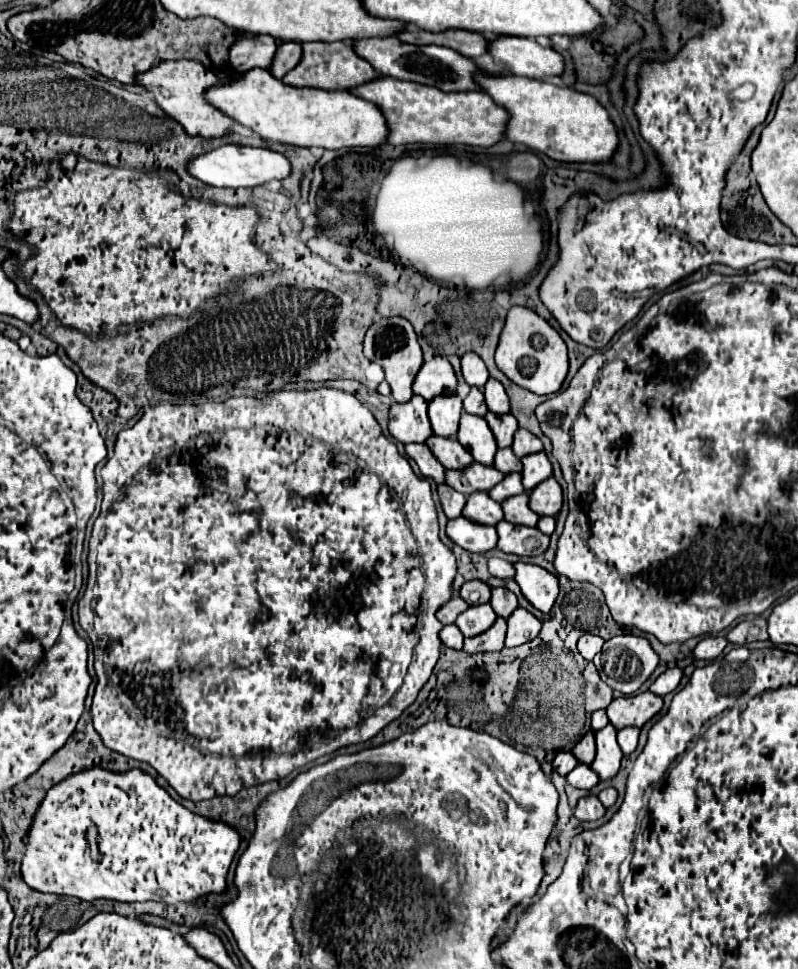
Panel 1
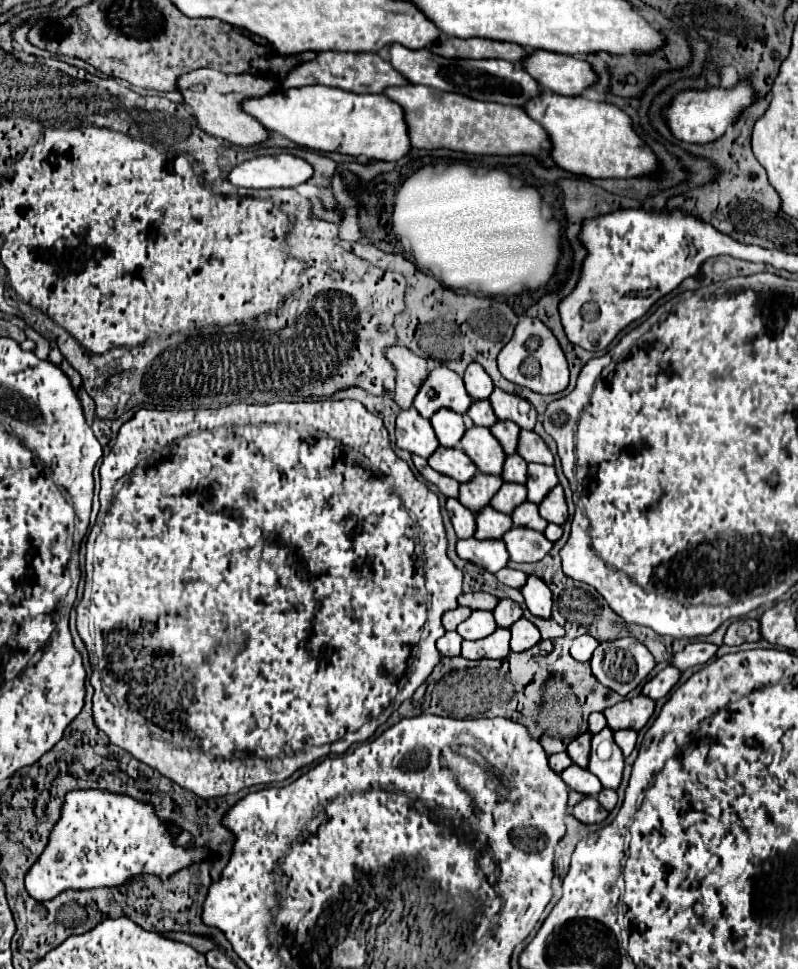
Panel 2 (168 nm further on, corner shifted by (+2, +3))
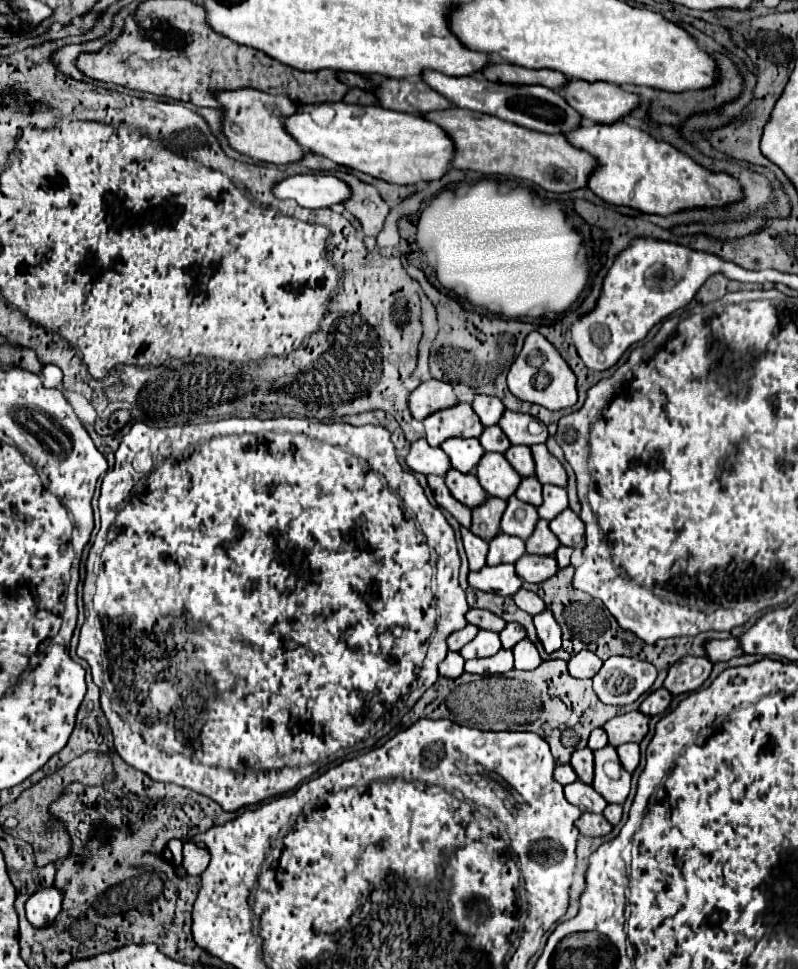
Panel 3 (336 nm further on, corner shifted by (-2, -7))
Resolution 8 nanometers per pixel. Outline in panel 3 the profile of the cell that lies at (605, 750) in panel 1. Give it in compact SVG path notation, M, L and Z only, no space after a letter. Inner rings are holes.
M596 760L596 776L594 776L592 786L606 802L624 804L624 800L630 792L630 774L622 772L620 780L612 780L604 772L604 760Z

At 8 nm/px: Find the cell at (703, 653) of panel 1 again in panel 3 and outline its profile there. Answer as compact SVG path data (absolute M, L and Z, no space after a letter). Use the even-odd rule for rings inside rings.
M686 656L686 658L678 660L668 670L668 676L664 680L664 688L672 696L698 690L704 684L704 680L710 676L710 670L712 670L712 662L710 660Z

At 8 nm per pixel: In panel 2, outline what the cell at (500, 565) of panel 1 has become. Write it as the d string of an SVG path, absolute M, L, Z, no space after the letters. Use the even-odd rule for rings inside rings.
M502 568L496 572L496 578L506 584L506 586L512 586L512 588L520 588L524 582L526 582L526 574L524 572L518 572L518 570L512 570L512 568Z

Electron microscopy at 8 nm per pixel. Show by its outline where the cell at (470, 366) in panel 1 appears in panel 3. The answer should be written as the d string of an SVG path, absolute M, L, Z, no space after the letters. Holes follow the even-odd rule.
M482 394L474 396L472 408L478 414L478 418L480 418L480 422L482 422L484 428L498 424L500 418L502 418L502 414L504 414L504 410L506 410L504 404L498 398L494 398L494 396L482 396Z

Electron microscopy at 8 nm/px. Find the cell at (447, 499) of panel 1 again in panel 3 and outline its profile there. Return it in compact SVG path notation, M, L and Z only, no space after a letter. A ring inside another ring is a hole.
M462 528L462 540L464 540L464 548L466 548L466 556L470 562L470 570L478 572L486 566L486 554L488 554L488 542L474 536L470 530Z

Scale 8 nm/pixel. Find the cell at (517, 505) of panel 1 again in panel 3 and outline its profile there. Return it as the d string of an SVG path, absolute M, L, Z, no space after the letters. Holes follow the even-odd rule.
M540 520L536 524L534 536L530 536L530 540L526 542L526 552L528 554L538 554L538 556L554 556L558 546L560 546L560 540L552 534L548 522Z

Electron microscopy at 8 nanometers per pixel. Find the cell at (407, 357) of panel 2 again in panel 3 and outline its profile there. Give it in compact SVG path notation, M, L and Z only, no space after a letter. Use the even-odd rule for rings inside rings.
M428 380L410 394L410 412L416 420L424 420L442 408L456 406L458 402L460 398L456 396L452 384L442 380Z

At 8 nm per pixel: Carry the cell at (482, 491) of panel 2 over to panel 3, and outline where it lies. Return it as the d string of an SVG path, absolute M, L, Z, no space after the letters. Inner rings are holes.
M488 498L482 508L474 508L472 512L472 534L476 534L482 540L492 540L500 534L500 518L506 510L504 500Z

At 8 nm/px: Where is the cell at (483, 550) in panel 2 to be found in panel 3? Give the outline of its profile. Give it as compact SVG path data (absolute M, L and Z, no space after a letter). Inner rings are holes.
M502 564L498 568L488 566L482 568L482 572L470 572L468 582L476 590L494 592L498 596L514 596L522 588L512 564Z

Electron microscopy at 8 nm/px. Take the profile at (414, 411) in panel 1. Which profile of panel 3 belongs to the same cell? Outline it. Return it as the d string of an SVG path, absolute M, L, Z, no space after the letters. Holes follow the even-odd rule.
M424 438L414 442L414 446L410 446L410 454L406 458L406 464L410 466L410 470L420 472L424 476L430 476L430 474L446 476L446 472L452 468L444 450L432 448L430 444L426 444Z

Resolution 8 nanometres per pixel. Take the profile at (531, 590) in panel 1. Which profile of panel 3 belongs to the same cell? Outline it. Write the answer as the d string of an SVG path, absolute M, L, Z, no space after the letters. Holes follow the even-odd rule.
M546 610L542 616L536 616L536 618L534 618L534 624L536 624L538 640L542 642L544 650L546 650L548 654L560 650L560 646L562 646L562 630L560 630L558 622L554 620L552 612Z

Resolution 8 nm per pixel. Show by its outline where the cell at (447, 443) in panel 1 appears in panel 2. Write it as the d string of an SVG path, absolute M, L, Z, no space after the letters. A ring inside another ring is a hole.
M444 446L436 448L436 452L428 458L428 464L436 472L446 474L458 482L468 482L478 470L460 448L444 448Z

